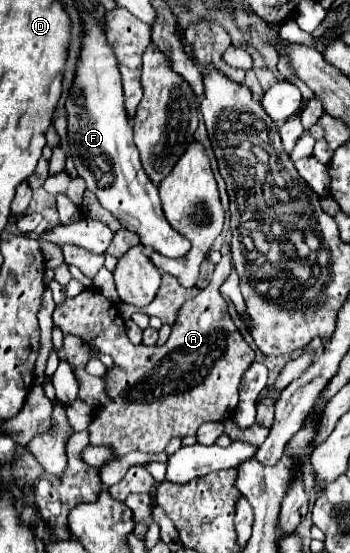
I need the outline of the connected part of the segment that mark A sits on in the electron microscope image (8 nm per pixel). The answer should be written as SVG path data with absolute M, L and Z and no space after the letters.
M226 244L210 284L180 308L164 346L134 346L126 336L116 306L98 290L86 288L62 306L56 306L52 320L64 336L78 336L90 348L114 360L114 368L106 372L106 392L114 402L98 408L96 418L88 426L90 444L112 448L114 458L134 450L160 454L172 438L194 436L204 422L222 422L232 416L238 406L240 378L254 362L254 350L232 322L228 302L220 294L220 286L230 270L232 260Z

